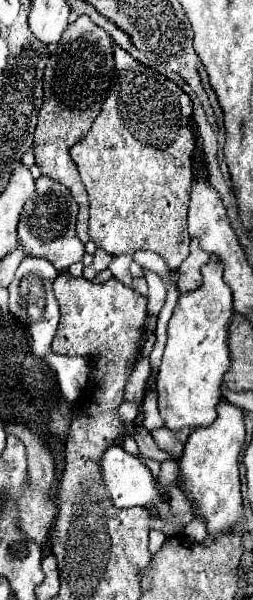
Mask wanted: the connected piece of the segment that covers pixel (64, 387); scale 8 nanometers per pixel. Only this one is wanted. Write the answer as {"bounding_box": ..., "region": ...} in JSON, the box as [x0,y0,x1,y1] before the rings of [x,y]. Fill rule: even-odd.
{"bounding_box":[47,353,91,407],"region":[[[51,353],[47,357],[47,361],[57,373],[59,389],[61,389],[65,403],[71,407],[89,381],[89,371],[91,371],[89,359],[87,357],[65,357],[65,355]]]}

